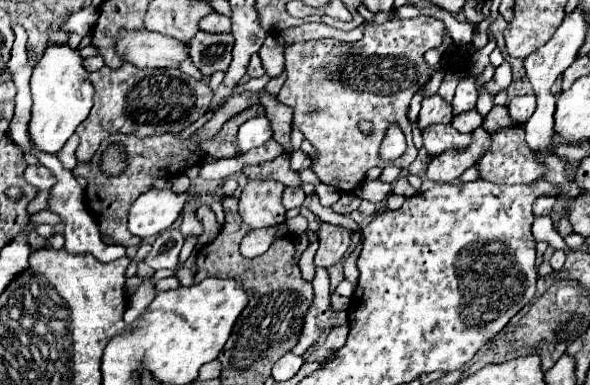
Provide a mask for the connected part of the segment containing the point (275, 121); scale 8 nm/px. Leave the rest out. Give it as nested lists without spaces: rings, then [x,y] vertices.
[[[263,93],[263,105],[267,109],[267,117],[275,131],[273,139],[283,147],[283,151],[287,155],[291,155],[293,153],[293,149],[291,149],[291,119],[293,119],[291,107],[277,103],[277,99],[267,93]]]

